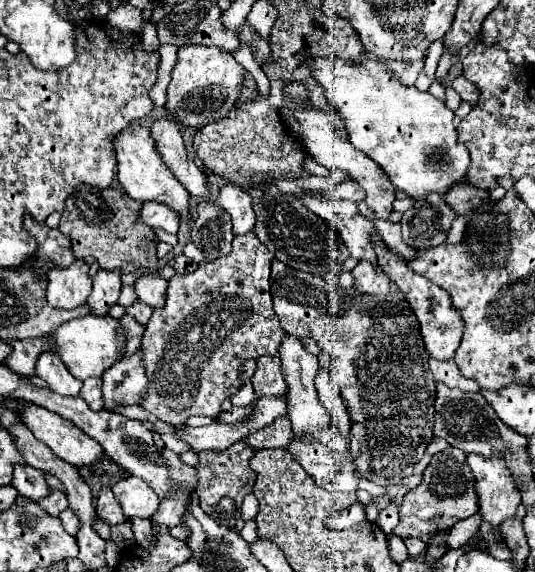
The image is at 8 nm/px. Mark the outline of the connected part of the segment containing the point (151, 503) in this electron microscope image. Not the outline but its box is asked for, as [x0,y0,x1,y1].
[114,477,160,519]

